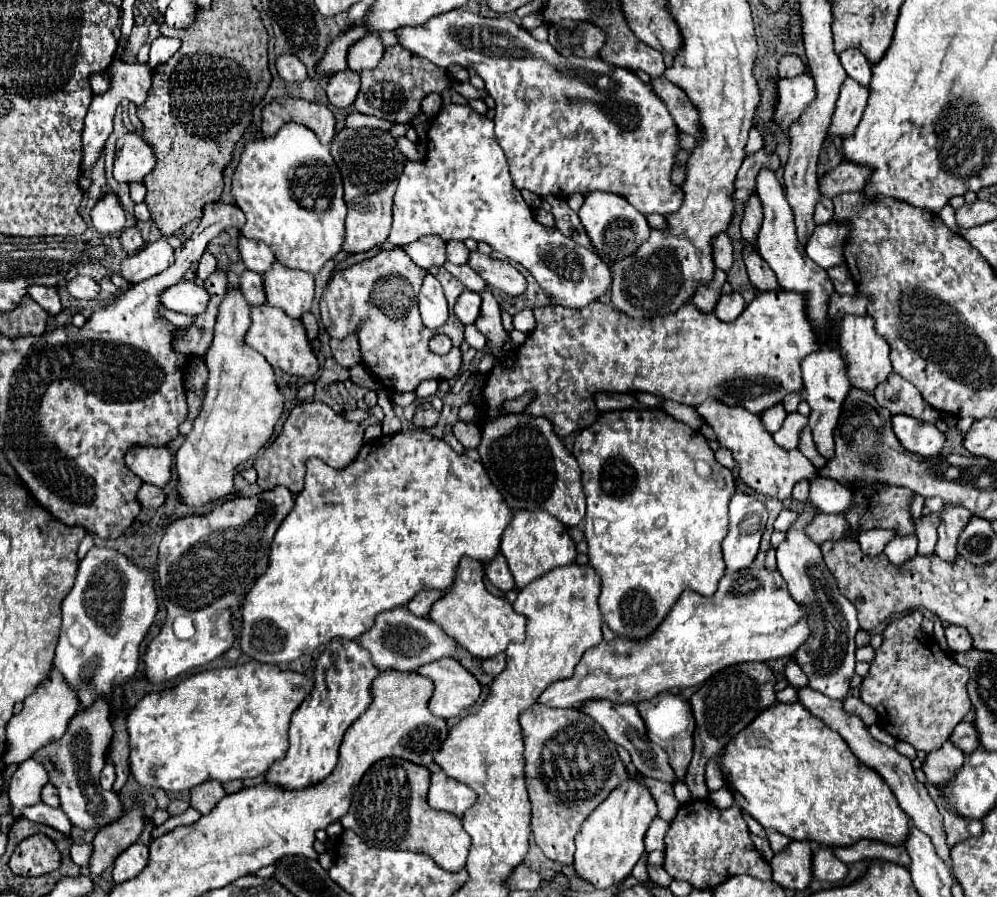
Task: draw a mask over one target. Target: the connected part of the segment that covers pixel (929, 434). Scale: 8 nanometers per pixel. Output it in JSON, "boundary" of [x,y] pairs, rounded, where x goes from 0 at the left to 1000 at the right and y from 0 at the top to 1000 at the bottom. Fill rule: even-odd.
{"boundary":[[[901,462],[895,464],[895,475],[897,484],[905,493],[909,502],[915,502],[917,506],[923,506],[927,511],[931,508],[941,508],[947,495],[947,484],[929,470],[921,470],[919,466]]]}

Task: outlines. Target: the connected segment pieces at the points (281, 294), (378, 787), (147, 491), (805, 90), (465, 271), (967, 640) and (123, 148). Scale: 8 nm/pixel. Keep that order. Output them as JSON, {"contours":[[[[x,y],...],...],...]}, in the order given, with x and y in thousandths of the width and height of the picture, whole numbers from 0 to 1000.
{"contours":[[[[277,290],[263,310],[269,339],[283,343],[293,355],[301,355],[311,346],[315,332],[313,305],[287,299]]],[[[387,845],[383,849],[377,849],[369,863],[363,867],[355,892],[351,896],[351,905],[341,912],[341,919],[347,925],[357,928],[367,941],[375,945],[393,945],[393,948],[409,948],[431,954],[441,968],[449,972],[459,972],[467,965],[467,954],[471,948],[471,932],[463,923],[463,914],[451,905],[437,905],[429,899],[427,885],[429,885],[429,872],[431,861],[423,854],[415,854],[413,849],[403,849],[401,845]]],[[[142,540],[142,544],[138,546],[138,555],[140,555],[140,560],[144,560],[142,564],[146,564],[146,566],[160,566],[169,553],[164,546],[160,546],[156,542]]],[[[804,82],[798,87],[782,89],[782,114],[778,118],[776,132],[784,138],[786,145],[792,143],[794,136],[806,125],[806,120],[816,109],[816,89],[812,82]]],[[[447,292],[445,299],[447,299],[453,308],[457,308],[457,310],[459,310],[469,323],[473,323],[473,326],[483,326],[483,323],[487,321],[487,314],[485,314],[469,294],[465,294],[465,297],[455,297],[455,294]]],[[[951,698],[949,713],[951,713],[951,722],[955,727],[971,727],[975,722],[975,711],[965,698]]],[[[126,149],[116,161],[114,201],[116,203],[142,203],[146,194],[154,190],[156,172],[150,161],[138,149]]]]}

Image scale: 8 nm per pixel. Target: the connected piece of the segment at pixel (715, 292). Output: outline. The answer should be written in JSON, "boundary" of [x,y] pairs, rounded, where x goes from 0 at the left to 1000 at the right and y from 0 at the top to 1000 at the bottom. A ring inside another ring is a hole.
{"boundary":[[[718,301],[716,305],[716,314],[704,323],[700,323],[700,328],[696,328],[696,341],[706,348],[706,350],[712,350],[716,348],[716,341],[720,339],[722,330],[724,330],[724,319],[728,314],[728,303],[724,301]]]}

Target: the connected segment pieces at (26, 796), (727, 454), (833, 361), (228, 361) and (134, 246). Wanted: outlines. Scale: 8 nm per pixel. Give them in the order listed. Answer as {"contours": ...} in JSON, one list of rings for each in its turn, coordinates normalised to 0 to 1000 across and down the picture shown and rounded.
{"contours":[[[[32,845],[22,849],[10,872],[12,907],[20,910],[20,903],[24,899],[40,894],[40,883],[46,872],[48,872],[48,863],[38,849],[34,849]]],[[[724,497],[717,504],[717,511],[720,513],[720,515],[722,515],[722,517],[732,524],[738,520],[734,505]]],[[[828,381],[828,388],[812,395],[804,401],[804,421],[806,421],[806,435],[808,435],[808,448],[812,450],[812,479],[816,486],[818,502],[832,513],[837,508],[837,479],[841,475],[841,466],[845,462],[845,450],[851,444],[853,437],[853,424],[849,421],[849,408],[843,397],[843,390]]],[[[239,321],[231,323],[221,343],[215,363],[215,379],[207,392],[209,428],[203,459],[195,468],[193,482],[177,504],[179,548],[187,562],[203,564],[215,555],[233,548],[237,520],[257,508],[269,493],[279,470],[285,444],[277,433],[275,412],[255,388],[247,386],[245,372],[251,366],[251,341]]],[[[136,252],[126,254],[126,256],[122,259],[122,263],[120,263],[120,270],[122,270],[122,274],[124,274],[124,279],[126,279],[128,283],[134,283],[134,281],[140,279],[142,272],[144,272],[142,261],[140,261],[140,256],[138,256]]]]}

